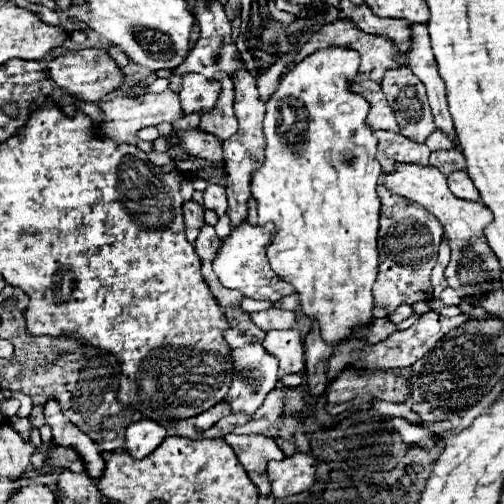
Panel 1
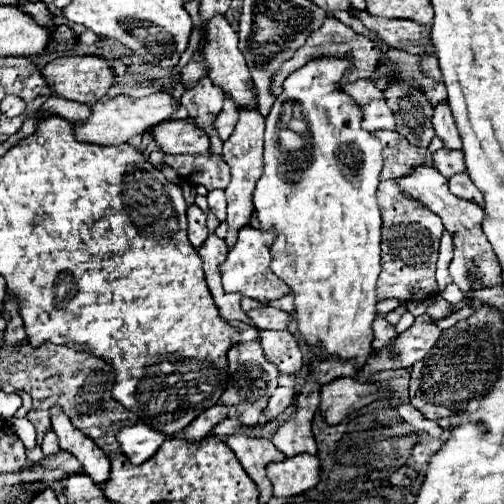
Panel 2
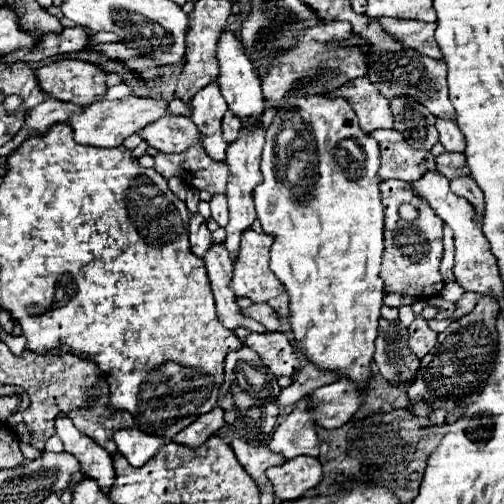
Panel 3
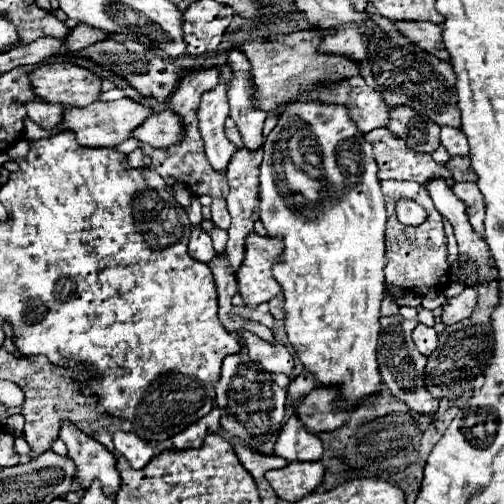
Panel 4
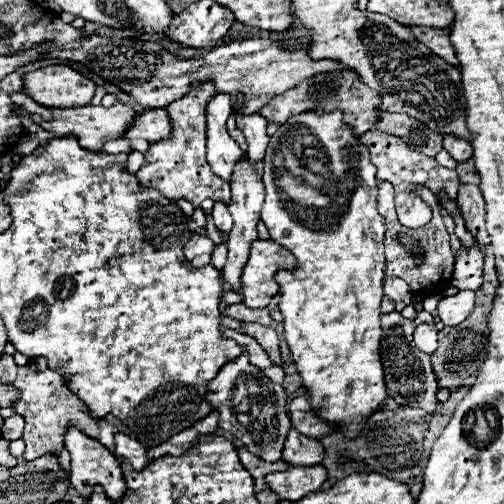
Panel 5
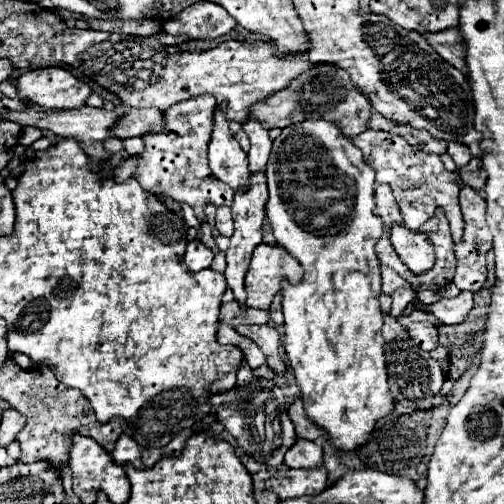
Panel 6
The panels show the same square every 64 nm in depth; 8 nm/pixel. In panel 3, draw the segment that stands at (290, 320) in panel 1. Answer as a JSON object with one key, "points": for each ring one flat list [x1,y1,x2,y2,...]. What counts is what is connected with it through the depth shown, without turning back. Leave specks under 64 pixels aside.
{"points":[[252,304,252,306,248,306,248,308,240,308,240,312,242,312,244,316,250,316,250,318,258,320,260,324,264,324,270,332,278,330,278,326,280,326,278,314,276,314,268,304]]}

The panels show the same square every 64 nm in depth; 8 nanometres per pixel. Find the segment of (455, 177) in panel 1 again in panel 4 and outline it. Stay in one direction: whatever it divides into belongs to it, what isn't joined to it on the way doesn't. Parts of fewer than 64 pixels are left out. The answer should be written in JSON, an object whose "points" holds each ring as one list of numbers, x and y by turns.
{"points":[[456,182,452,192,466,204,468,220,478,236,484,238,484,198,474,182]]}

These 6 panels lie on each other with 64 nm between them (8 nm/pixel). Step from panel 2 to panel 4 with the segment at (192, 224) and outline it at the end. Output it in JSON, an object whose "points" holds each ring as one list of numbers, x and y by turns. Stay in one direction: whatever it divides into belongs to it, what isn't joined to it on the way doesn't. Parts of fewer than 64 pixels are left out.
{"points":[[196,226,192,230,190,242,188,242,188,254,198,260,198,262,210,262,214,258,214,248,212,248,212,238,200,228]]}

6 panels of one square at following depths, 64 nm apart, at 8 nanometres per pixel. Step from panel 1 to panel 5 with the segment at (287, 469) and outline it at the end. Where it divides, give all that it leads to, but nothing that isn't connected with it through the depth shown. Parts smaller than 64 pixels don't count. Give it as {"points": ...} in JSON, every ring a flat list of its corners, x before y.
{"points":[[290,466,286,472,274,472,266,476,266,484,282,500,300,500,322,488,326,482,324,466]]}

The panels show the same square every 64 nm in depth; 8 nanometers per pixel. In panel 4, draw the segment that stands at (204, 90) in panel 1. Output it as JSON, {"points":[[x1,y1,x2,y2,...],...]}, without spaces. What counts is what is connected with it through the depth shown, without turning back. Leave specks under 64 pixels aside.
{"points":[[220,82,214,90,202,96,202,102,198,108,198,120,200,120,204,146,206,146,206,156,210,166,218,172,226,172,232,154,238,150,224,134,224,120,228,116,230,112,228,112,226,86]]}

